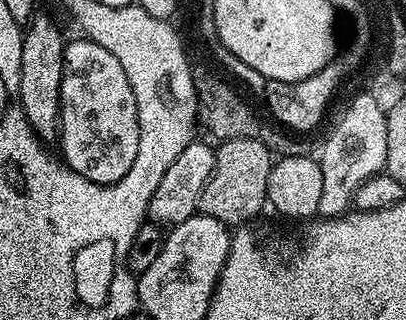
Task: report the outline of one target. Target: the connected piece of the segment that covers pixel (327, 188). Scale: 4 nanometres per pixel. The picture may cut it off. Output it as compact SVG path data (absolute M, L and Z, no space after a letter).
M363 93L350 103L345 115L340 119L338 127L328 137L322 153L319 153L322 187L318 216L322 218L338 218L340 215L346 214L352 206L355 190L369 177L380 174L386 168L387 157L388 127L386 112L370 93Z

